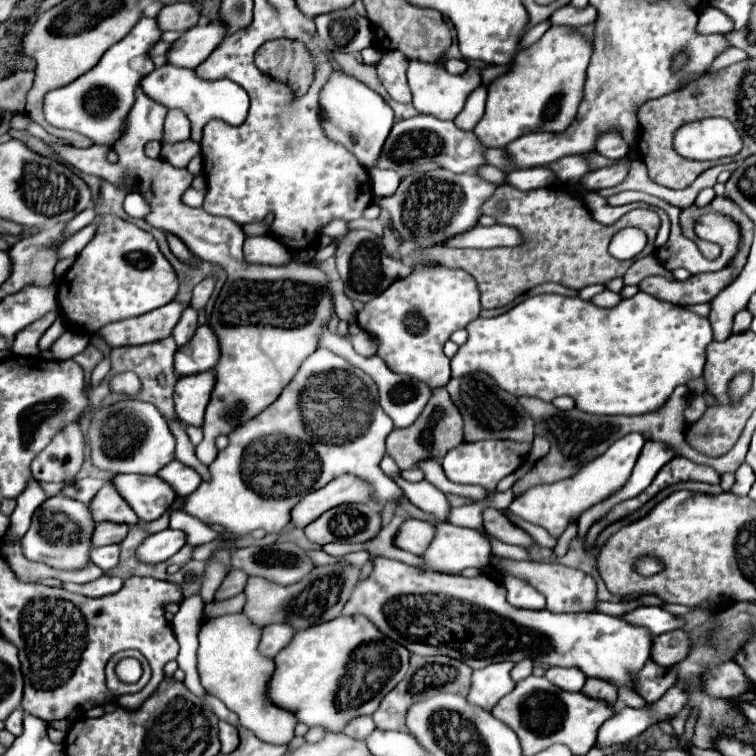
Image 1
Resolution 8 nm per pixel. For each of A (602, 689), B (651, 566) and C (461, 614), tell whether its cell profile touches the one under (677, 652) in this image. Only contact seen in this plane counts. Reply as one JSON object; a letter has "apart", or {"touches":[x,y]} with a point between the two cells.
{"A":"apart","B":"apart","C":{"touches":[651,647]}}

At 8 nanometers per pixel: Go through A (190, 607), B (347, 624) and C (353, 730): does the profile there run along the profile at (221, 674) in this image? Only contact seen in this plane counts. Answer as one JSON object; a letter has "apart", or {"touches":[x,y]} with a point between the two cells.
{"A":{"touches":[196,657]},"B":{"touches":[273,701]},"C":"apart"}

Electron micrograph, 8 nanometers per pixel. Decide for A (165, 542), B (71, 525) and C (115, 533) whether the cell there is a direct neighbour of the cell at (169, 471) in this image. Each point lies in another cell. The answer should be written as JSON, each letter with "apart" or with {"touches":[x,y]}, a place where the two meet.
{"A":"apart","B":"apart","C":"apart"}

